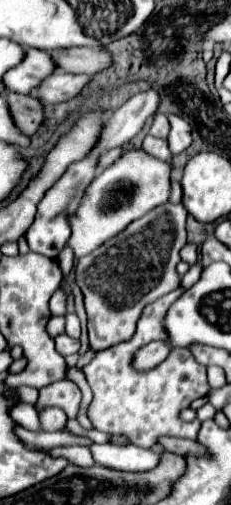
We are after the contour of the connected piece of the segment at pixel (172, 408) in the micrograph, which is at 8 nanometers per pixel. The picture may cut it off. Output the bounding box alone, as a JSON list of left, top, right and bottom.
[83,289,209,447]

